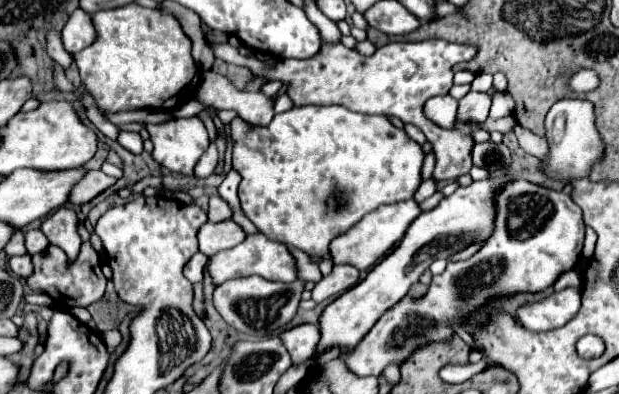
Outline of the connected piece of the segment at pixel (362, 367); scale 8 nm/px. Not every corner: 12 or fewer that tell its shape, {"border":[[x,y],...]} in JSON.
{"border":[[525,179],[495,235],[403,297],[341,361],[401,365],[495,295],[543,291],[583,247],[581,207]]}

